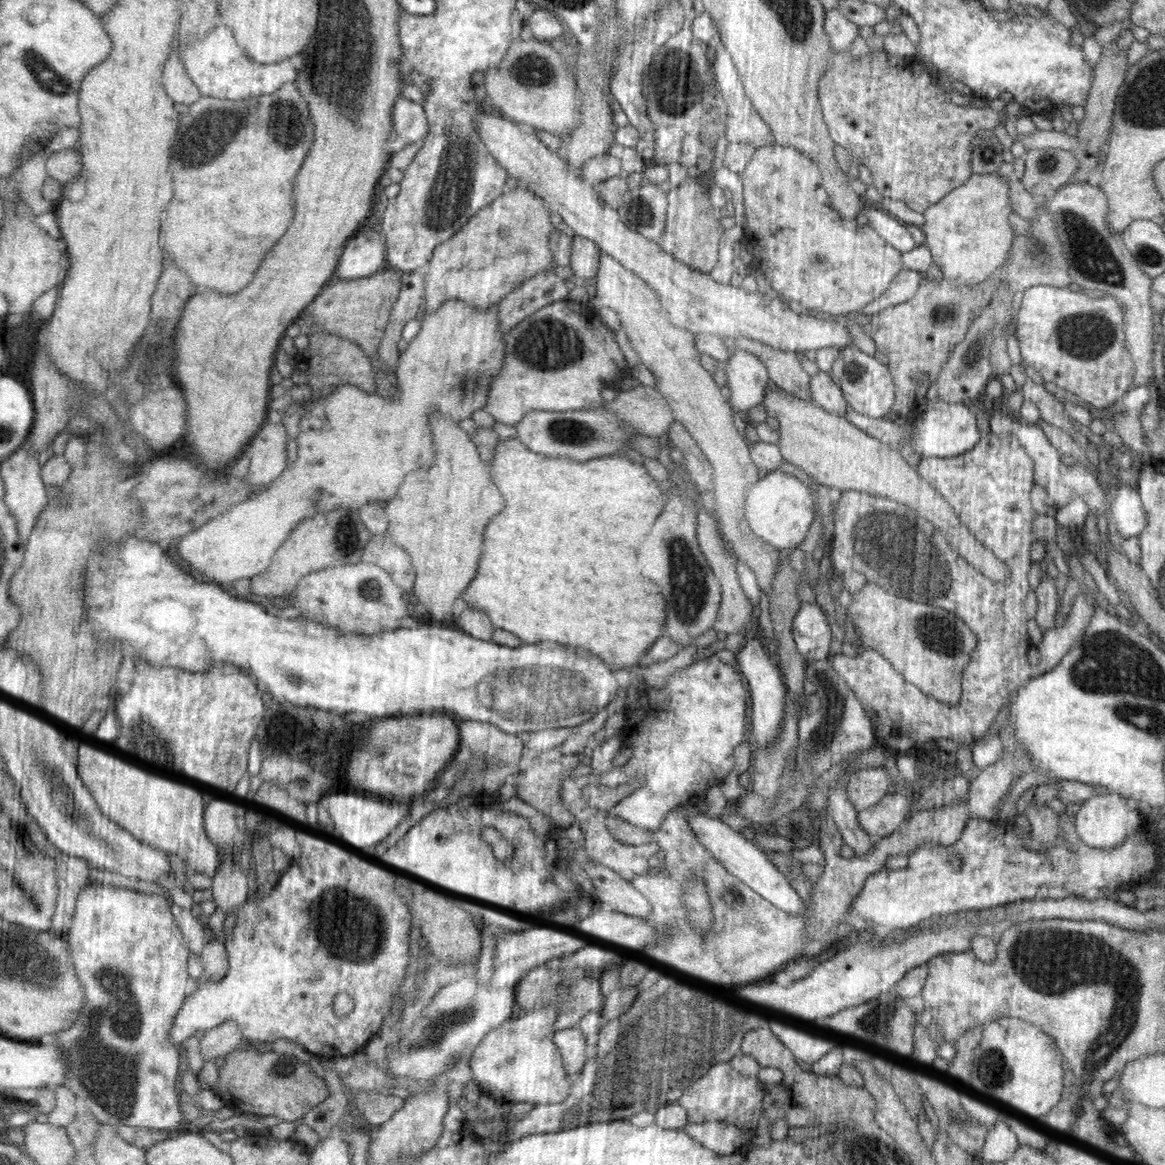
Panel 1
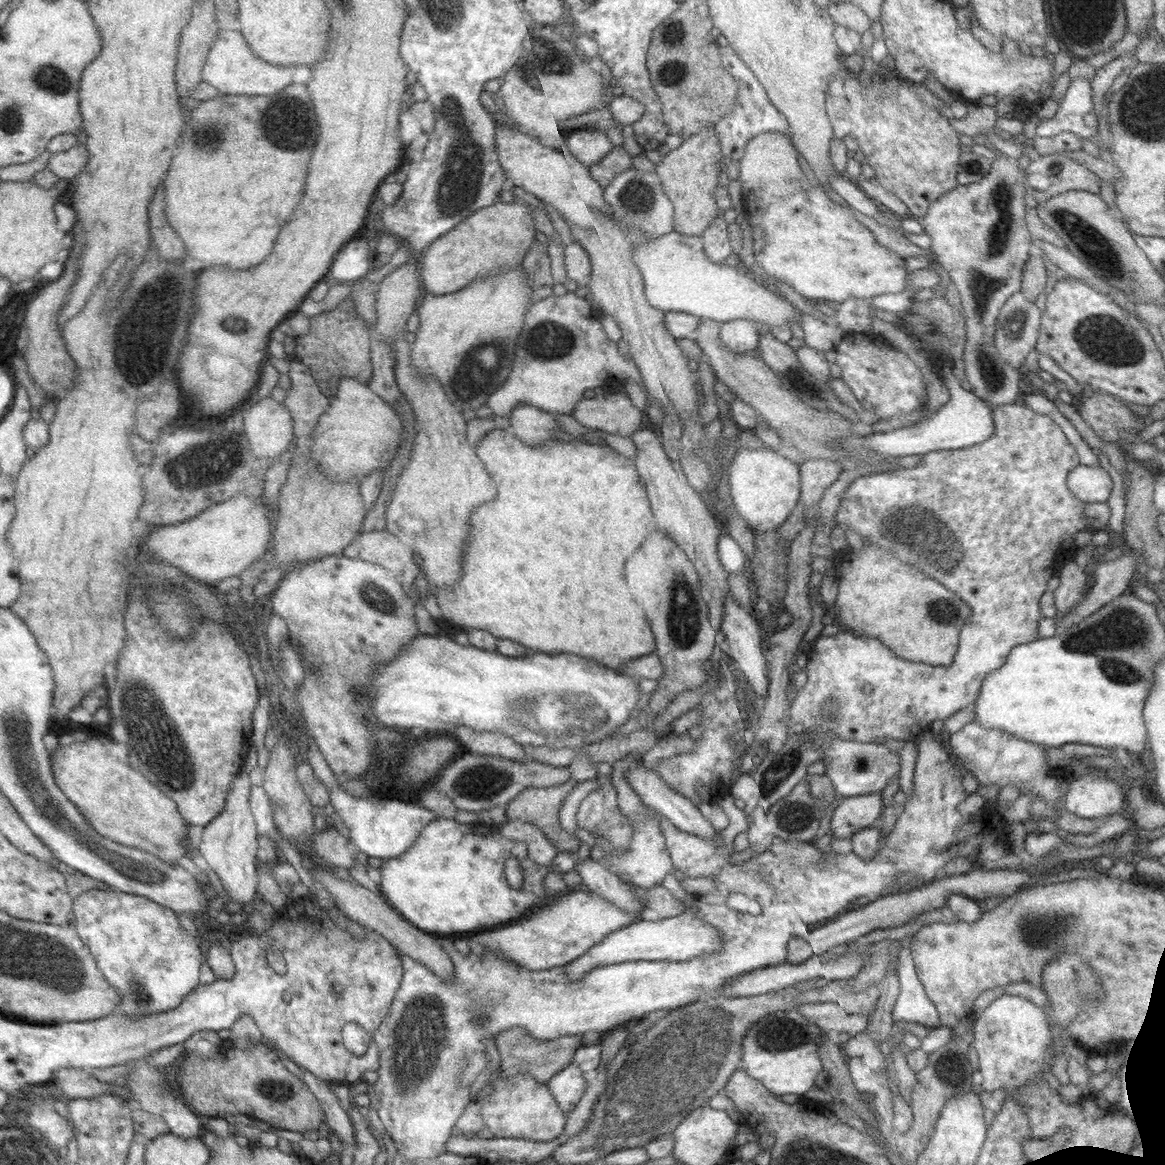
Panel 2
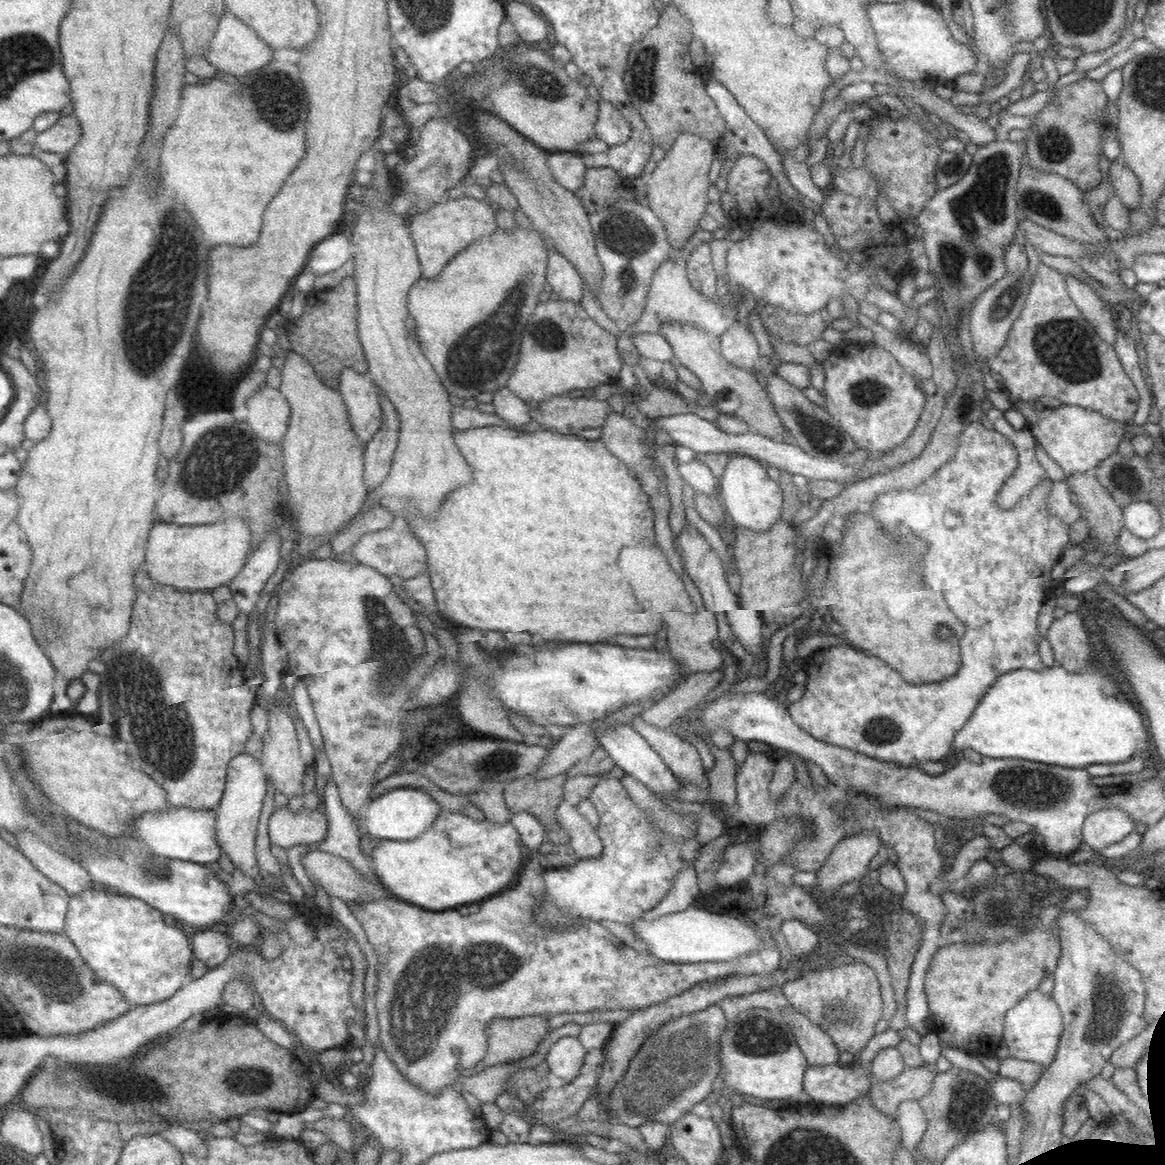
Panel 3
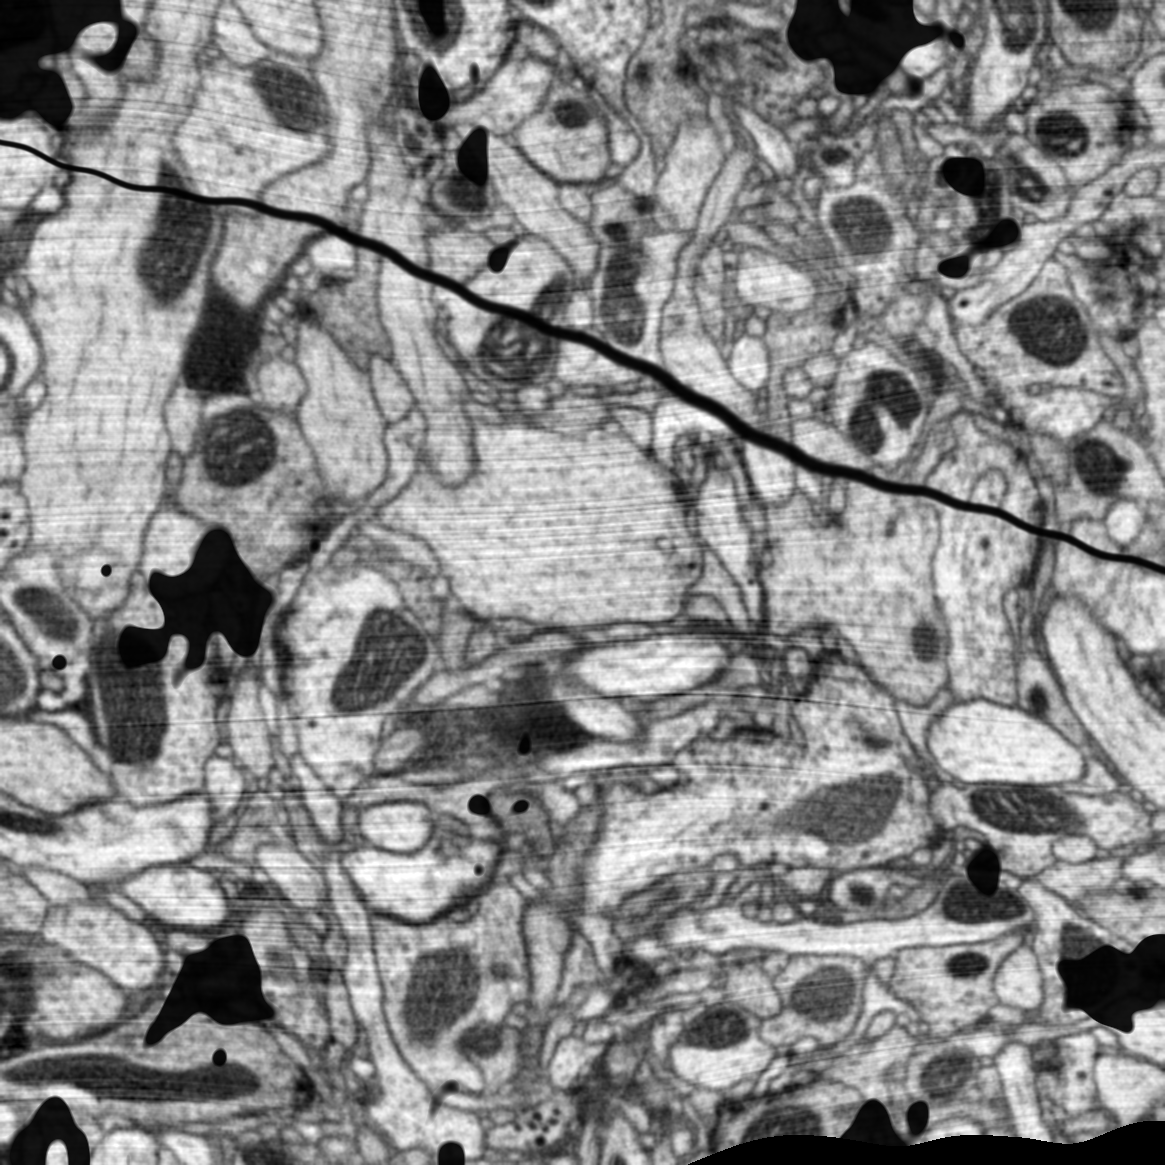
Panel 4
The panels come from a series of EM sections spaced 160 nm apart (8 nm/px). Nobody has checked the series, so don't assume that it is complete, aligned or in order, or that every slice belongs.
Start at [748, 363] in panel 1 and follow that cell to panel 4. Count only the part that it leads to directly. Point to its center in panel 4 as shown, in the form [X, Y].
[748, 360]

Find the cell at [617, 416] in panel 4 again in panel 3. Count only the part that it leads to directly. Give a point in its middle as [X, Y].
[622, 438]

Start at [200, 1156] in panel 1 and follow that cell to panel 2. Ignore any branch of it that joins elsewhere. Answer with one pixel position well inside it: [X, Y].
[172, 1153]

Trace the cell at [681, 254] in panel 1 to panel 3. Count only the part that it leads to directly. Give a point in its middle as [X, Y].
[678, 188]

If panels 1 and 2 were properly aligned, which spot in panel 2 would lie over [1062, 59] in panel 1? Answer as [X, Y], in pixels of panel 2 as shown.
[1054, 80]

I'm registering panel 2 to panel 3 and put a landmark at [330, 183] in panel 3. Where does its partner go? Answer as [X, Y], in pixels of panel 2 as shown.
[345, 200]

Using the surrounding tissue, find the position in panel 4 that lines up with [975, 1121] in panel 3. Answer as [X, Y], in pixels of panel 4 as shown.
[959, 1077]

